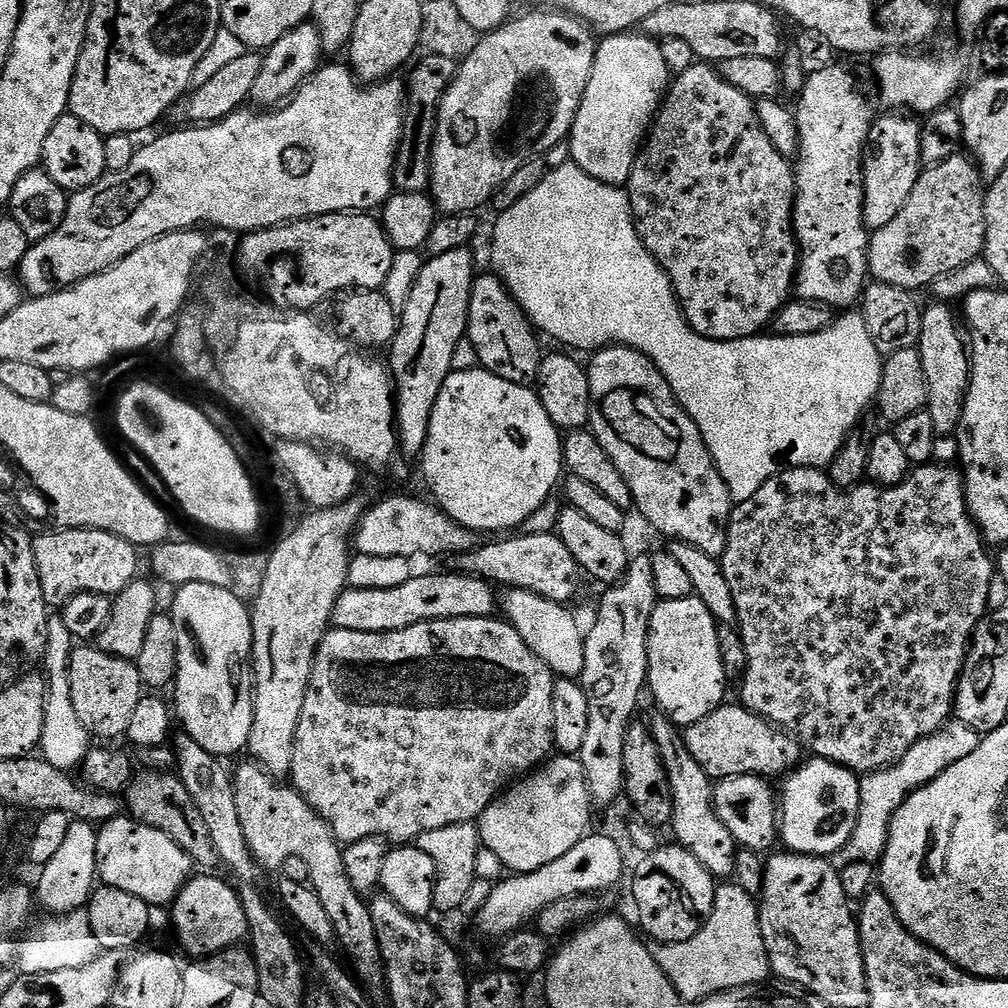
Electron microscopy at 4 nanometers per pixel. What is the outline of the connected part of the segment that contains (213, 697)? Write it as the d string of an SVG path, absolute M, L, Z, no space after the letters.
M182 584L175 589L176 605L170 614L178 626L178 670L174 681L176 700L174 716L202 750L221 758L236 756L248 747L250 730L254 726L254 673L252 670L252 613L232 588L205 584Z

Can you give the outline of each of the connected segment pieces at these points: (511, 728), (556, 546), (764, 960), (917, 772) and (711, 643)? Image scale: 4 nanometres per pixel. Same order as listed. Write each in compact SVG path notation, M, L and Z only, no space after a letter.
M467 616L431 620L393 632L359 632L333 627L324 635L316 652L312 687L306 694L302 718L298 722L290 780L296 790L302 793L304 800L330 826L341 845L347 846L369 838L387 838L393 845L408 846L422 834L430 834L430 830L479 821L486 806L490 806L513 781L527 776L553 755L554 688L557 677L546 666L546 662L534 654L514 625L508 623L507 619L496 619L492 616Z
M512 534L507 538L496 538L493 544L481 543L470 552L459 557L459 571L464 574L479 576L493 585L505 584L505 589L521 588L538 594L547 600L568 606L580 592L580 583L586 580L580 563L566 550L559 535L546 534Z
M735 882L721 883L716 889L712 913L698 934L681 944L656 944L652 956L685 1002L699 1002L731 988L765 983L770 976L770 965L760 929L757 897L746 894Z
M949 722L934 734L914 742L910 750L897 764L883 768L880 772L870 772L860 776L860 805L858 806L858 822L854 826L854 834L842 850L838 850L830 858L832 865L838 870L852 868L855 864L872 864L883 857L888 845L888 831L892 825L892 815L900 809L902 802L912 792L917 792L922 785L936 780L954 762L962 762L966 754L974 754L978 750L982 736L970 726L959 722Z
M695 594L686 598L660 600L650 618L648 631L648 682L647 691L652 692L656 704L663 715L681 729L688 728L694 722L702 722L706 714L725 703L724 691L730 687L730 681L724 663L718 638L718 621L710 614L706 602L699 600Z

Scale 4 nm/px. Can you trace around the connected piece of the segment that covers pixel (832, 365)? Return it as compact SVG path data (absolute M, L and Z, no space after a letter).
M569 162L560 168L551 169L544 180L538 182L538 186L534 190L530 190L530 194L526 194L526 198L522 198L522 202L514 202L514 206L510 210L499 213L495 218L497 219L496 229L492 232L492 260L496 263L497 268L495 271L506 285L507 291L515 296L521 308L527 312L533 325L545 337L547 337L546 335L553 336L558 343L565 344L565 346L560 346L568 350L575 350L577 353L592 354L609 346L623 346L646 354L666 378L670 390L676 395L676 403L684 407L688 417L698 426L700 436L706 442L712 455L712 461L716 464L718 474L722 474L733 501L739 502L746 498L754 498L754 494L758 494L760 487L771 476L775 476L777 472L787 467L823 469L831 464L840 447L844 445L844 439L867 413L864 411L868 407L870 409L873 407L882 382L884 360L878 346L874 346L874 338L870 338L870 330L866 330L866 322L859 311L845 311L843 314L837 315L826 330L805 336L761 334L747 336L741 340L711 340L698 334L689 326L688 319L685 318L684 312L680 308L680 301L676 298L676 289L673 288L670 278L640 240L636 223L632 217L628 194L623 187L604 184L601 180L596 180L590 174L583 172L577 164Z

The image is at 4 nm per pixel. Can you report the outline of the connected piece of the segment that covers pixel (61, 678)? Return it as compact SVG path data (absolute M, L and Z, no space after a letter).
M52 614L48 617L48 648L44 652L42 661L45 667L48 681L48 702L46 704L46 722L42 726L42 738L40 739L39 751L50 766L60 768L62 771L71 773L72 768L79 769L90 747L90 737L82 722L78 722L78 714L74 711L74 698L70 698L70 674L68 663L72 657L74 638L70 630L66 630L66 622L63 615Z

